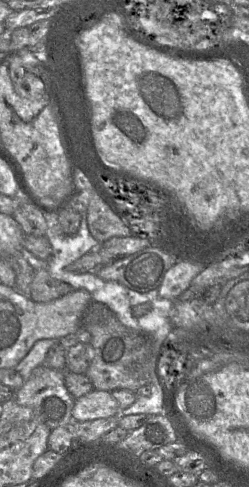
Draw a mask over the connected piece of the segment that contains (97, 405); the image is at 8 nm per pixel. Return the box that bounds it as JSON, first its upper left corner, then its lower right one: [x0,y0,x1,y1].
[72,389,120,421]

